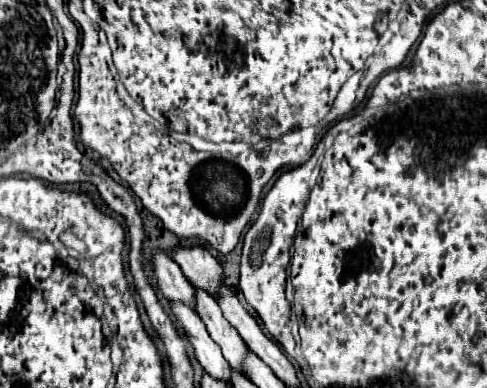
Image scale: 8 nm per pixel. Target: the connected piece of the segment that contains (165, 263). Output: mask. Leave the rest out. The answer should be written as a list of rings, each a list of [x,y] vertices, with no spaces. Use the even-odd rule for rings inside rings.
[[[155,251],[151,265],[153,265],[153,275],[157,279],[157,287],[165,297],[173,301],[183,301],[193,307],[195,289],[181,273],[181,267],[165,251]]]

